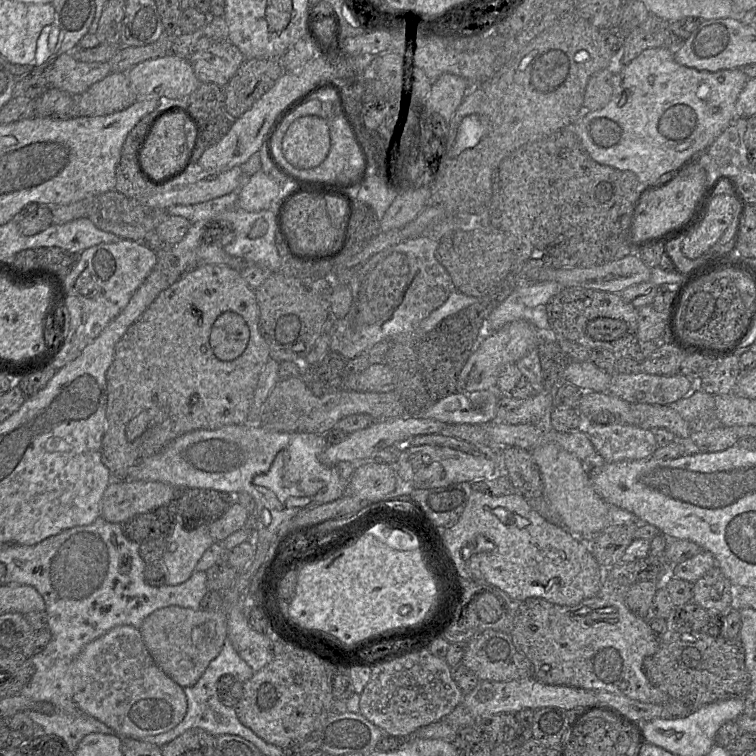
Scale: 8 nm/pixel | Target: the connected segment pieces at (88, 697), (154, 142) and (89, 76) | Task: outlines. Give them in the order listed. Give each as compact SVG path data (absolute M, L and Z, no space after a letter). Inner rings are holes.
M130 625L115 626L85 646L71 663L71 687L73 701L82 711L133 739L165 733L176 727L187 712L183 688L155 664L139 629Z
M170 113L154 126L141 152L142 165L152 177L161 178L184 164L188 149L185 120L181 113Z
M66 52L48 65L44 77L50 88L60 89L71 95L79 95L111 72L109 62L82 62Z

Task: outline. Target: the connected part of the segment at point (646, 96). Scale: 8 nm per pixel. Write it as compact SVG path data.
M672 47L648 48L625 66L615 66L613 95L601 109L584 111L572 127L596 162L632 171L643 185L652 184L706 151L737 117L736 102L749 77L741 68L701 71L675 61Z

